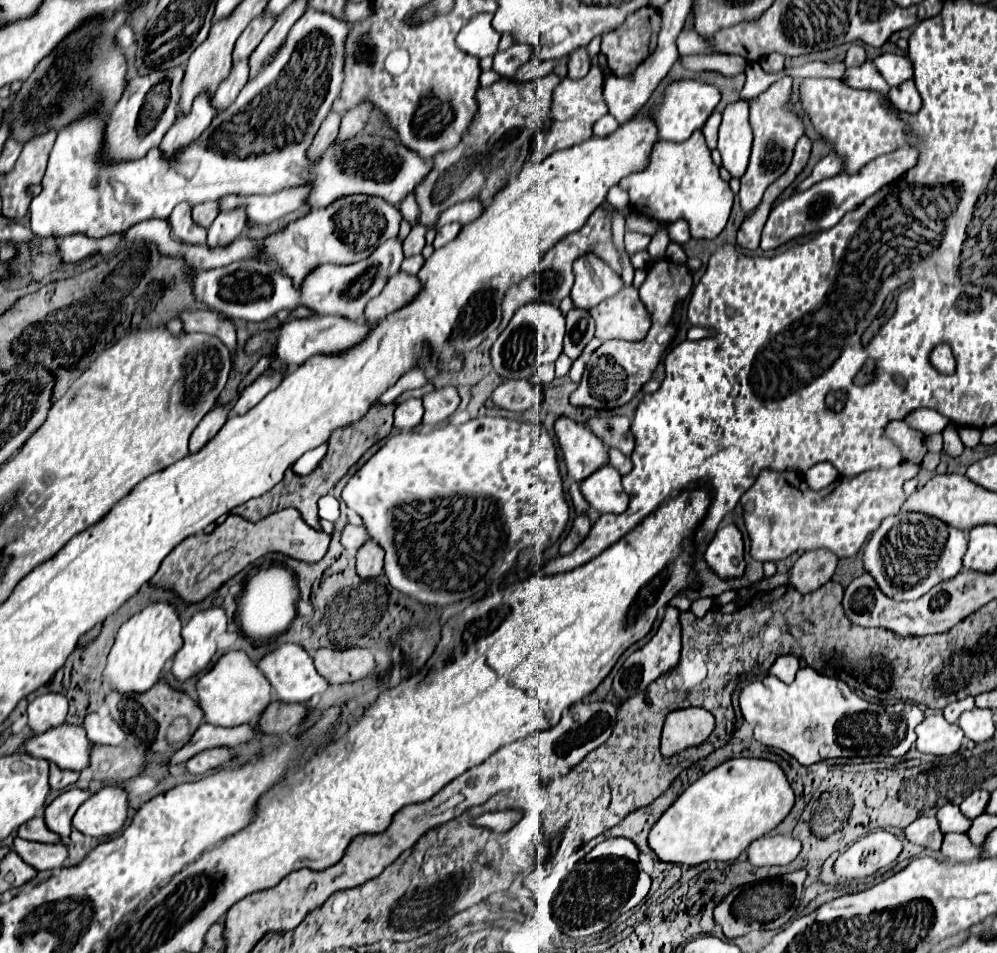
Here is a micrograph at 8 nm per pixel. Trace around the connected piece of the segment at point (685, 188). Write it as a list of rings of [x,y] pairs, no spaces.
[[[700,129],[694,131],[692,137],[684,143],[658,141],[652,147],[646,169],[630,173],[618,185],[630,195],[634,211],[648,215],[660,223],[686,219],[690,223],[694,239],[716,237],[724,229],[734,203],[734,193],[728,181],[718,175],[718,167],[710,159],[710,149]]]

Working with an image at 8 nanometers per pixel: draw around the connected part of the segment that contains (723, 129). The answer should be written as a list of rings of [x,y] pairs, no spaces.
[[[738,99],[726,105],[722,113],[718,151],[722,155],[722,165],[730,171],[732,177],[742,177],[748,167],[748,157],[752,147],[748,109],[750,109],[748,101]]]

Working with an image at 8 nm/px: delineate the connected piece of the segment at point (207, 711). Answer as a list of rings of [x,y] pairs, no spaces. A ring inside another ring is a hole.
[[[228,651],[226,655],[222,655],[212,669],[198,677],[196,691],[198,705],[204,713],[204,723],[220,727],[232,727],[242,723],[254,725],[258,715],[272,701],[272,689],[268,685],[268,679],[264,677],[264,673],[260,673],[256,663],[252,663],[244,651]]]

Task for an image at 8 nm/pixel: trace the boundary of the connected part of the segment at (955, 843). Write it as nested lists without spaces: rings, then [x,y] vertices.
[[[946,833],[942,839],[940,853],[946,859],[958,861],[958,863],[968,863],[980,857],[980,849],[972,845],[972,841],[964,833]]]

